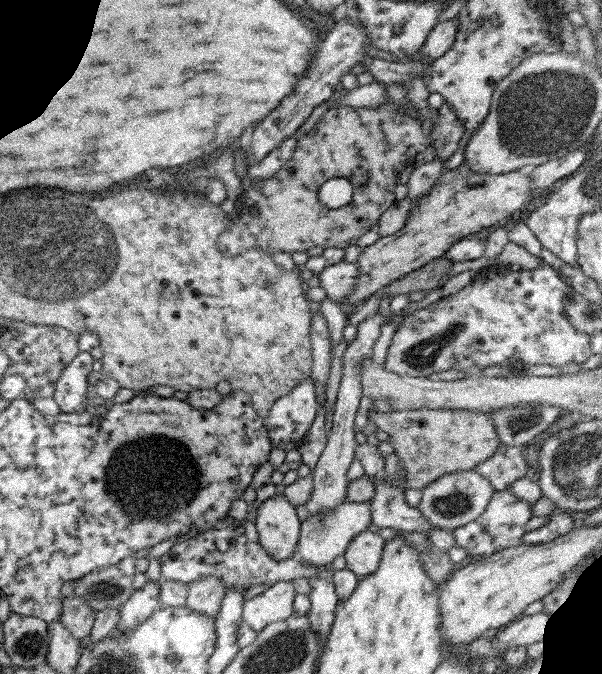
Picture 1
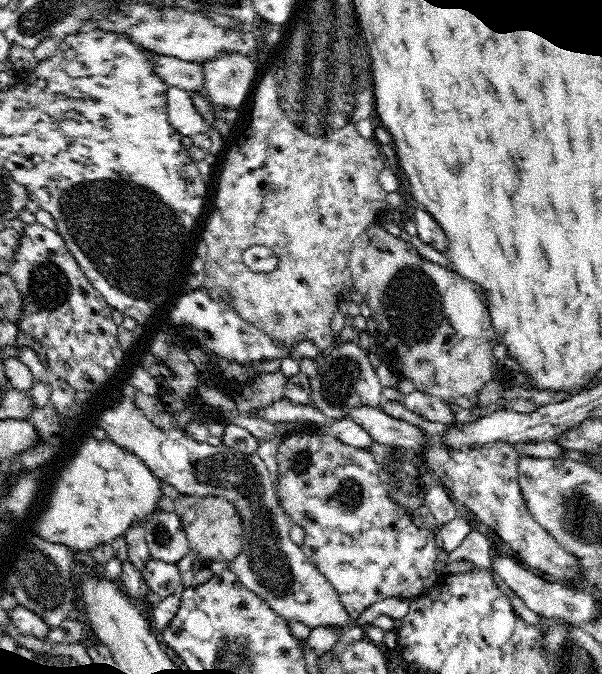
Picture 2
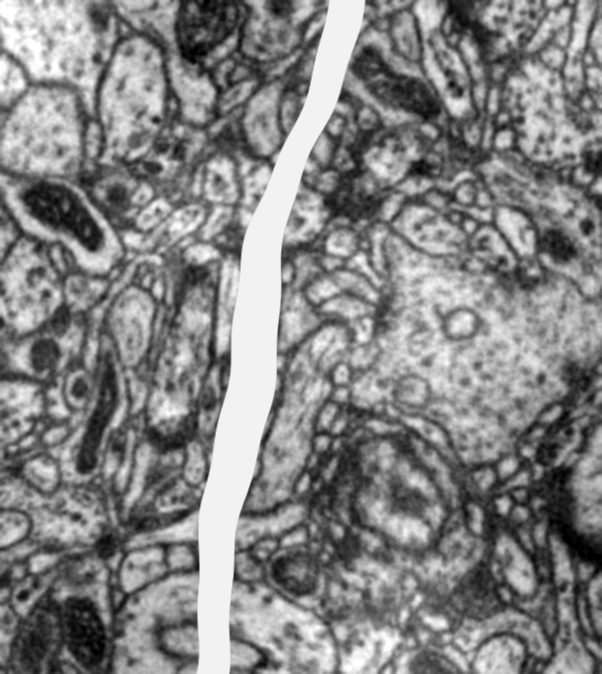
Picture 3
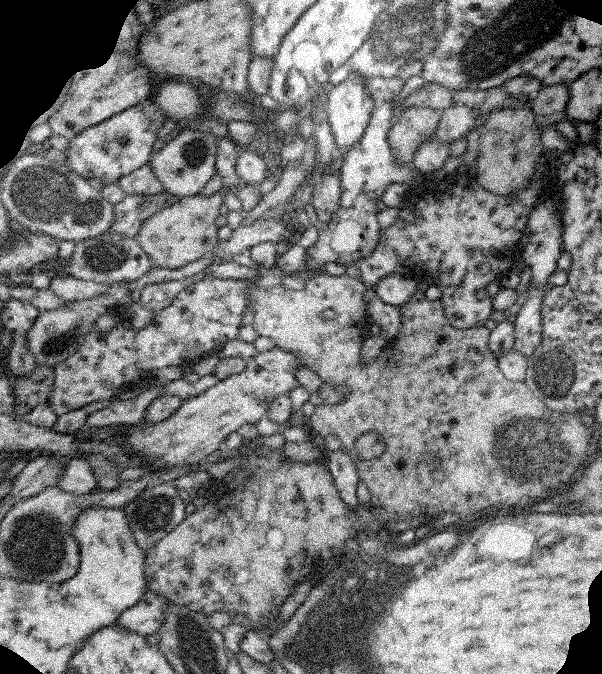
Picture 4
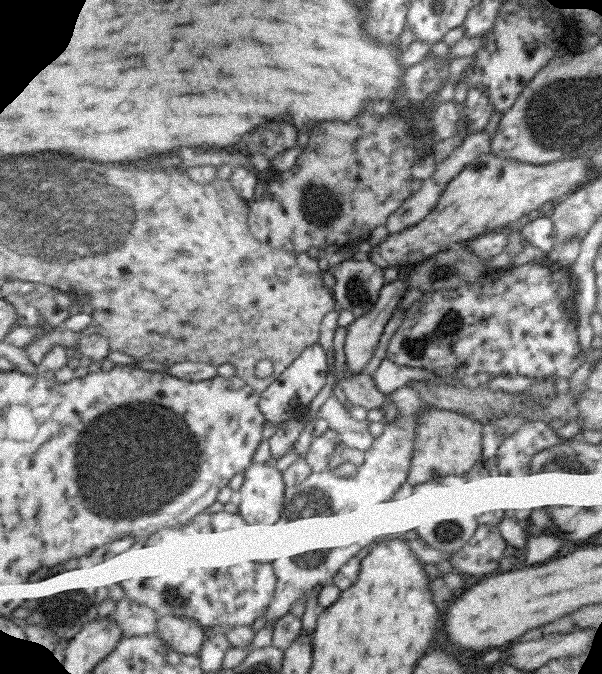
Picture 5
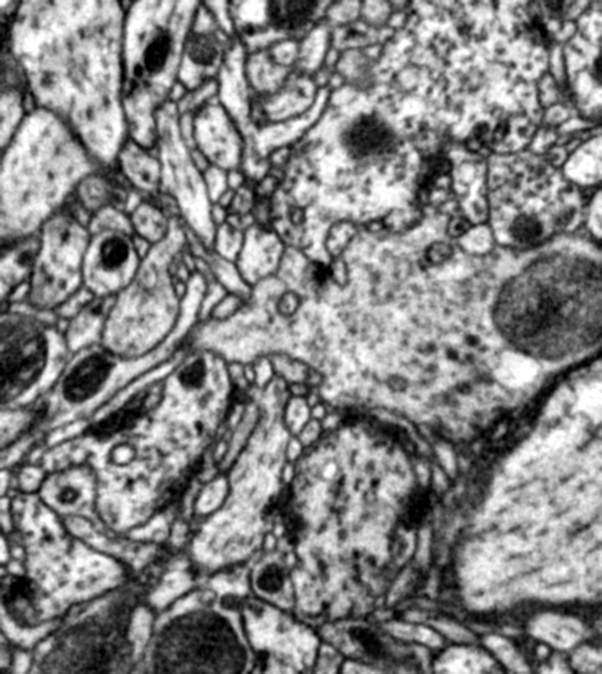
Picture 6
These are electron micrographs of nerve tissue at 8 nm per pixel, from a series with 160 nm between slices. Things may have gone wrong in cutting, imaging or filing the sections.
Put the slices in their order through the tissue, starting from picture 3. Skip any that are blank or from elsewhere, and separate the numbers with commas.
3, 4, 6, 1, 5, 2

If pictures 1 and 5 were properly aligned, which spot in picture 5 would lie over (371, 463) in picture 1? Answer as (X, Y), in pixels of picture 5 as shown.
(364, 447)

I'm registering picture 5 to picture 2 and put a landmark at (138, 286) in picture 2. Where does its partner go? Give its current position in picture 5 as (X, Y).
(197, 478)

